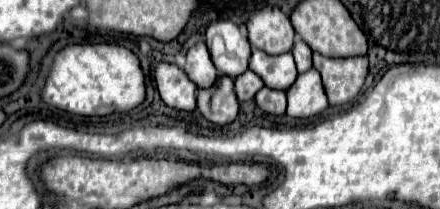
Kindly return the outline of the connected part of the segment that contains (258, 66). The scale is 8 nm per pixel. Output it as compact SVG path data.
M253 50L249 60L249 70L261 76L267 88L275 88L275 90L287 90L297 78L291 52L279 56L267 56L265 52Z

